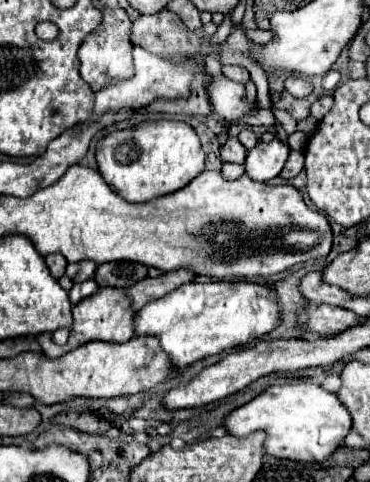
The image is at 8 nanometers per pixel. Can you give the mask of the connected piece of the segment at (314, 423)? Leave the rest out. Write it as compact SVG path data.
M308 382L268 386L262 394L238 406L224 418L224 428L232 436L240 438L248 436L250 432L264 430L266 454L274 458L288 458L302 462L308 462L310 458L314 462L326 460L338 446L344 444L344 436L348 434L350 426L352 418L348 410L340 404L338 396Z

